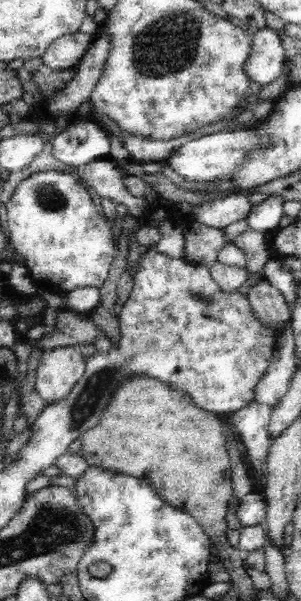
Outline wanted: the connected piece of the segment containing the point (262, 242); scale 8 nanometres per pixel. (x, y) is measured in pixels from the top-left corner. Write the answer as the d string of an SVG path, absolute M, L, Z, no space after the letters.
M251 229L245 230L232 240L233 245L241 248L247 257L248 276L260 273L263 264L271 257L272 254L268 251L268 240L268 235Z

